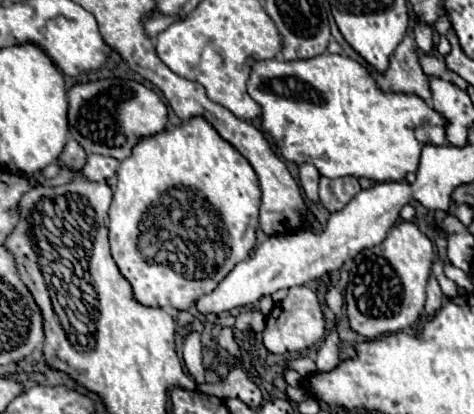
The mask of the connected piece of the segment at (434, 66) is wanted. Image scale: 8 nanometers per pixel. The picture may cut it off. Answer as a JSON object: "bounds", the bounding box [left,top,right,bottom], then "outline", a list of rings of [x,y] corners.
{"bounds":[418,52,447,78],"outline":[[[419,52],[418,59],[422,70],[427,75],[442,78],[443,73],[447,70],[444,61],[436,58],[432,54],[424,55]]]}

